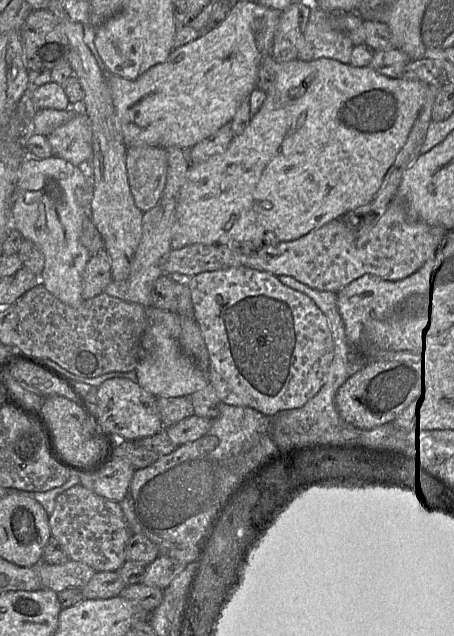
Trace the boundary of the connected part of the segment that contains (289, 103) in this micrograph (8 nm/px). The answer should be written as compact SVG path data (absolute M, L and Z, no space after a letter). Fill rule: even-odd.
M269 53L263 62L271 67L275 80L272 87L266 92L266 98L259 111L251 116L246 129L240 135L233 137L223 153L216 154L204 162L190 164L187 170L186 182L180 190L177 202L176 223L171 239L172 249L180 249L194 244L232 242L267 248L277 242L296 240L343 214L366 205L379 190L386 173L405 145L429 85L418 80L389 78L369 66L354 67L349 63L345 64L329 58L312 61L295 59L279 63L273 60Z

